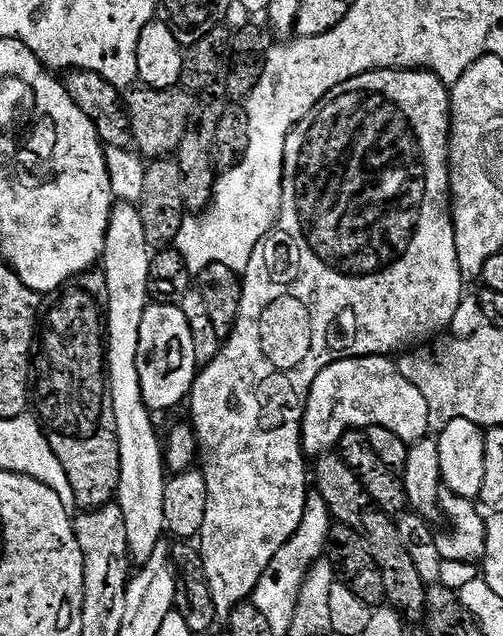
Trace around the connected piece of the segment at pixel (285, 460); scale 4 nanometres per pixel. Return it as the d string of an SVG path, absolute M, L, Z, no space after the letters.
M374 69L372 73L360 73L355 79L351 79L347 83L343 83L339 87L332 89L329 94L327 94L327 96L319 102L319 104L316 105L291 132L289 132L289 138L285 140L285 162L283 163L283 175L281 176L283 195L281 196L281 210L277 216L277 222L273 224L273 230L271 230L271 232L269 232L269 234L255 247L255 251L251 255L251 263L247 263L247 267L245 268L243 280L241 282L241 306L239 307L239 315L237 316L237 322L233 328L232 335L222 344L225 346L222 347L221 354L219 354L206 369L204 366L204 368L198 372L197 378L193 380L193 389L189 392L187 398L189 413L193 416L193 418L191 418L191 424L194 433L197 435L197 444L199 446L199 465L207 479L207 519L203 519L203 527L201 528L201 535L199 538L199 544L201 544L199 560L201 560L205 568L205 578L209 584L208 590L212 608L217 608L217 613L222 619L228 618L233 610L237 609L240 605L246 604L246 602L252 598L255 587L263 575L263 571L267 571L267 567L271 563L271 559L275 559L279 547L286 545L291 539L291 535L295 535L295 531L303 519L305 499L307 496L307 488L305 489L305 461L307 462L307 454L301 447L301 424L305 418L305 408L309 402L309 392L317 376L331 363L344 361L346 357L397 355L402 351L408 351L418 345L432 342L438 335L444 334L441 332L443 332L457 317L457 308L461 305L461 284L463 284L463 278L461 275L461 268L459 267L459 259L457 258L457 248L455 247L453 206L451 204L451 194L449 192L449 94L450 90L447 88L445 82L439 80L432 71L423 69Z

